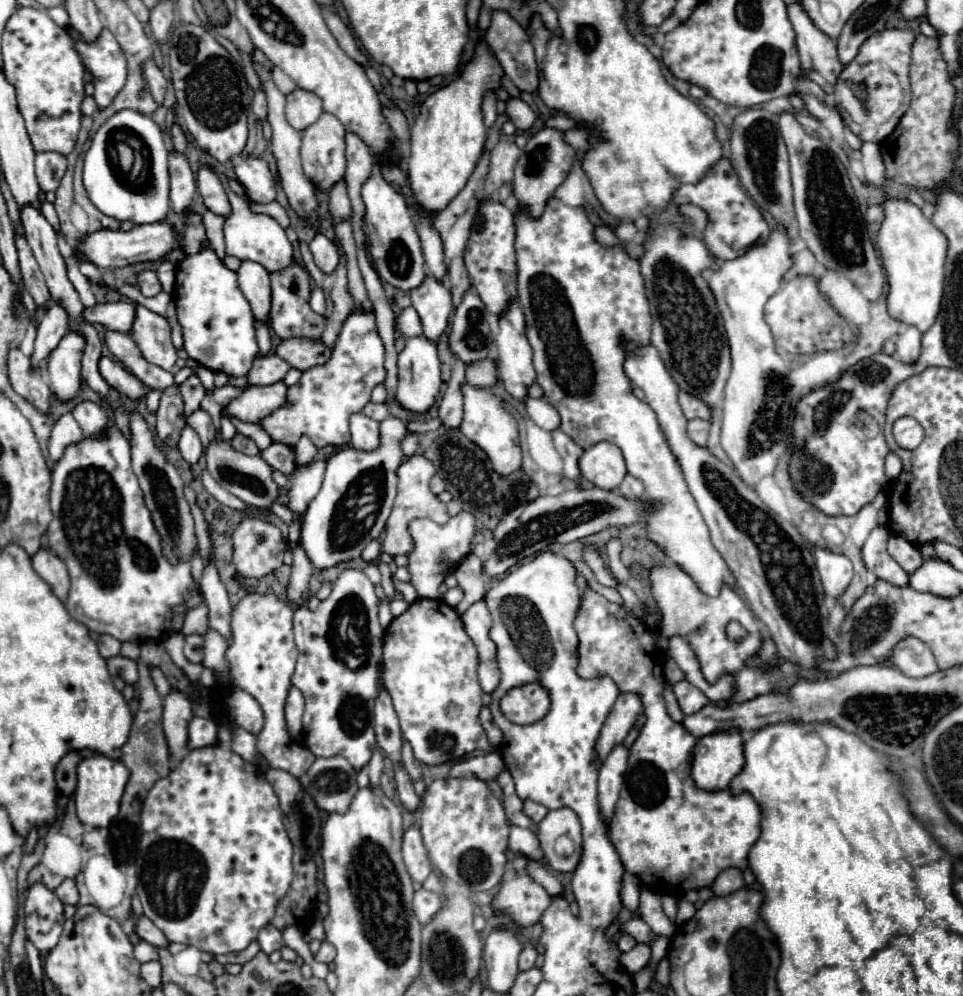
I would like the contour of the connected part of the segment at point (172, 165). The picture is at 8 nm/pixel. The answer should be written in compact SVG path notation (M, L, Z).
M177 150L169 152L169 176L171 176L171 206L175 212L185 212L197 188L187 158Z

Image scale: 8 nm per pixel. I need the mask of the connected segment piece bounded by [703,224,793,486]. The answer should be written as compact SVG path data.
M775 226L769 234L769 238L763 244L751 246L743 256L735 260L727 260L721 264L717 272L703 272L705 280L709 282L719 312L725 322L725 332L731 348L731 376L725 386L725 400L723 400L723 424L721 424L721 446L735 464L737 474L741 480L749 486L755 486L763 476L773 474L781 454L785 454L787 448L781 448L779 444L773 444L773 448L759 448L757 452L749 448L749 436L753 422L757 420L759 408L763 408L763 396L769 374L773 374L773 358L775 344L771 330L763 318L763 308L769 296L773 296L785 272L793 266L793 256L789 254L789 248L793 244L793 238L789 236L785 226Z

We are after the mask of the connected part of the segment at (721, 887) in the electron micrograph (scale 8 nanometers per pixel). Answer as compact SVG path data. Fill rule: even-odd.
M727 868L719 874L719 878L715 878L711 890L715 896L727 896L727 894L733 894L735 890L741 890L745 884L743 884L743 876L741 876L741 870L737 868Z

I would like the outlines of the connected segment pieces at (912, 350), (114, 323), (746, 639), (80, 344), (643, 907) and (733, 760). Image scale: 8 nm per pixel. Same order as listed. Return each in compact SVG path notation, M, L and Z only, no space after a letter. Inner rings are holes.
M909 326L903 334L897 336L897 350L893 358L911 364L919 358L919 354L921 354L921 332L915 326Z
M127 300L105 302L105 304L95 304L91 308L83 308L81 316L83 316L83 322L89 322L89 324L101 324L117 332L129 332L135 318L135 308Z
M659 564L649 568L649 582L651 582L651 596L657 604L657 612L661 614L659 632L665 638L673 638L675 634L679 634L691 646L691 650L695 650L695 656L699 658L707 682L715 684L721 676L735 674L759 654L765 642L761 624L757 622L753 612L745 606L743 598L733 586L723 586L719 596L711 598L695 586L695 580L681 566L675 564L669 566ZM733 620L737 620L743 628L747 628L747 634L739 640L727 638L725 632L727 624Z
M71 330L59 342L59 346L49 354L49 378L51 390L57 398L69 400L75 398L81 386L81 358L87 342L83 334Z
M649 888L641 890L641 904L639 904L639 912L641 918L651 926L651 930L657 936L667 936L671 938L675 932L675 924L669 922L669 918L665 916L663 908L661 908L661 898L659 894L651 892Z
M739 730L727 734L711 734L697 742L697 754L693 754L691 778L707 792L725 790L735 774L743 770L743 738Z

